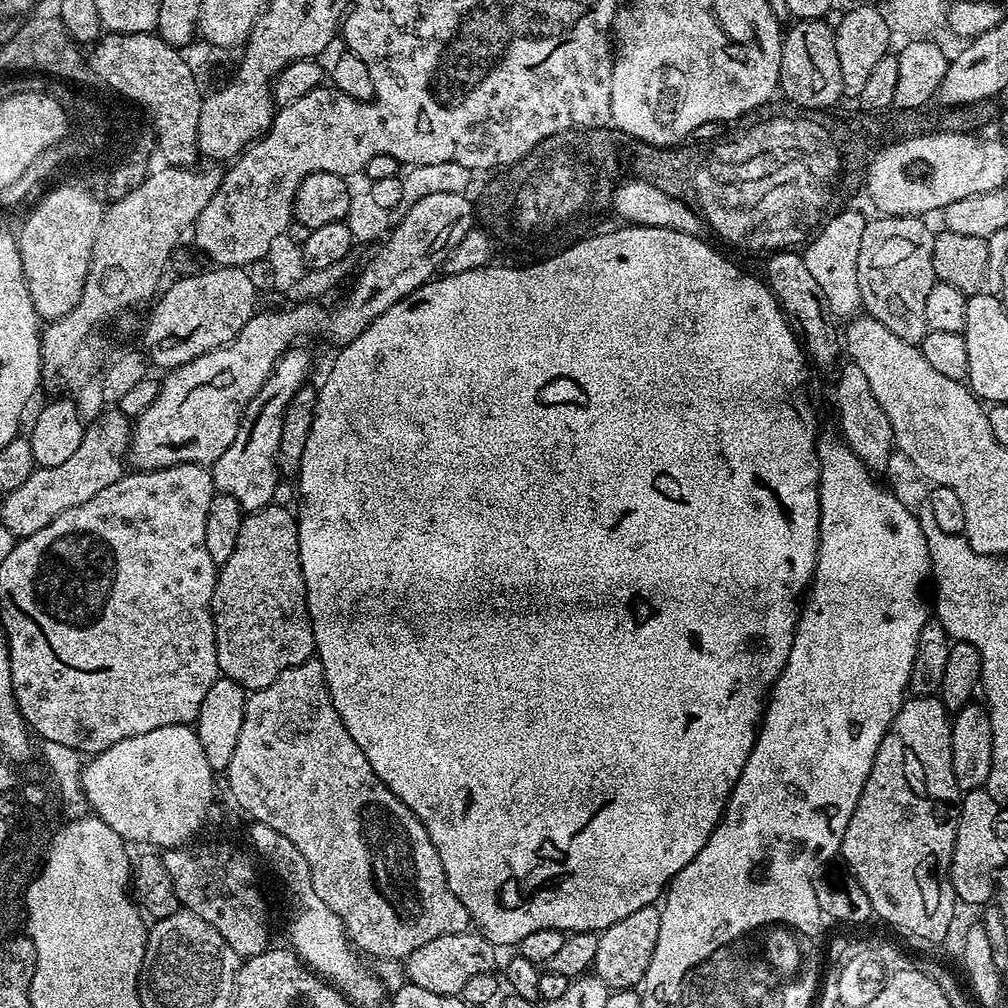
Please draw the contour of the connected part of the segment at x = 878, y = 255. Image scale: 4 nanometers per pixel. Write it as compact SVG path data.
M885 216L869 219L858 251L858 287L861 305L886 330L898 334L902 342L920 345L928 333L926 298L936 283L934 274L934 232L918 216Z

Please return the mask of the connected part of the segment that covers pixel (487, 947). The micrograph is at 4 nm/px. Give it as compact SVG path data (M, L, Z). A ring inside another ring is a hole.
M469 930L458 934L446 934L442 938L434 938L434 942L426 942L426 946L418 946L407 960L403 961L402 968L407 983L422 986L422 990L430 990L433 994L460 996L466 982L474 978L474 974L486 974L495 969L497 945L488 941L479 931Z

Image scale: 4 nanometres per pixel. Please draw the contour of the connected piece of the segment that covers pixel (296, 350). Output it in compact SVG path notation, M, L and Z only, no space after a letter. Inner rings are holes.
M300 347L289 348L272 367L270 378L246 406L238 434L234 434L234 442L230 442L222 458L210 466L215 491L230 494L230 498L234 498L234 502L238 502L245 513L257 512L272 503L278 483L276 455L278 438L282 438L284 411L286 406L290 406L290 398L294 398L294 394L298 394L298 390L309 383L308 371L312 368L311 354Z

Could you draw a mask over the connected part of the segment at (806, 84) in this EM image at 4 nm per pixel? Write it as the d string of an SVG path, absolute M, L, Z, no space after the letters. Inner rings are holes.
M827 19L796 20L780 41L779 91L800 108L832 108L844 96L842 69L838 66L836 33Z

